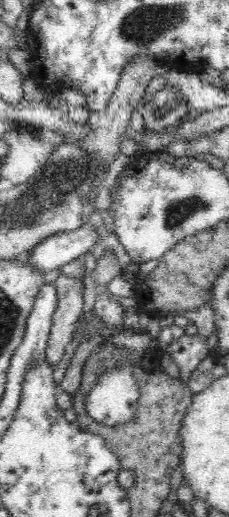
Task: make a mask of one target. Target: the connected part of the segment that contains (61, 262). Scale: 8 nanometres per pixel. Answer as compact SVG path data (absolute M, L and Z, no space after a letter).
M87 223L75 231L50 235L17 258L47 274L60 270L66 263L87 253L95 245L96 239L95 230Z

